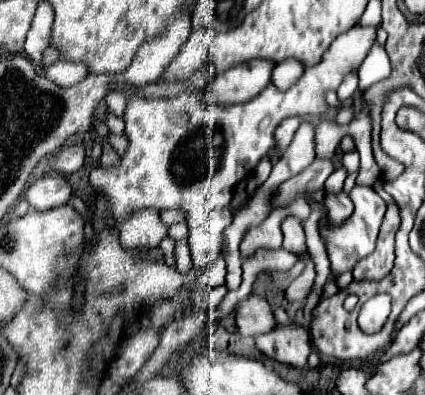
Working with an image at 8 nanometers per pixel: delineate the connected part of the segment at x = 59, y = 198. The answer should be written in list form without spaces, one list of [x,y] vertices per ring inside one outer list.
[[[44,175],[36,183],[32,183],[26,191],[26,201],[34,211],[46,211],[60,207],[70,201],[72,187],[64,175]]]

